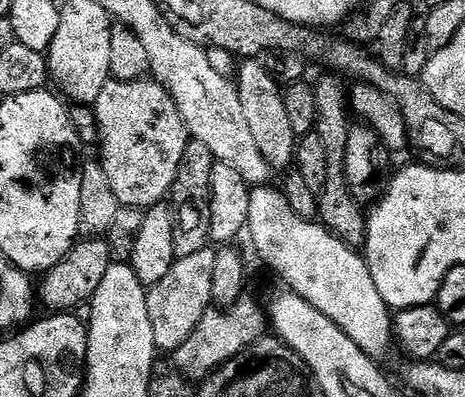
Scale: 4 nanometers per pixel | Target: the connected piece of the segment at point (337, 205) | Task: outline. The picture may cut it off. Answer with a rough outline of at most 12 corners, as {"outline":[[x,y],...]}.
{"outline":[[337,73],[313,83],[328,156],[318,215],[344,244],[366,245],[367,215],[346,184],[352,125]]}

